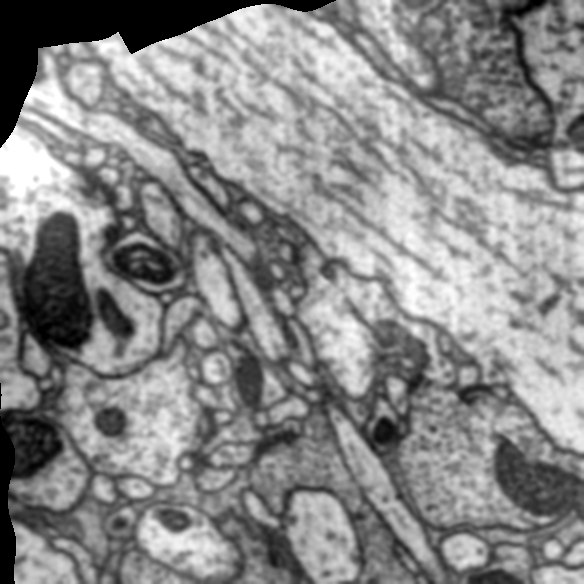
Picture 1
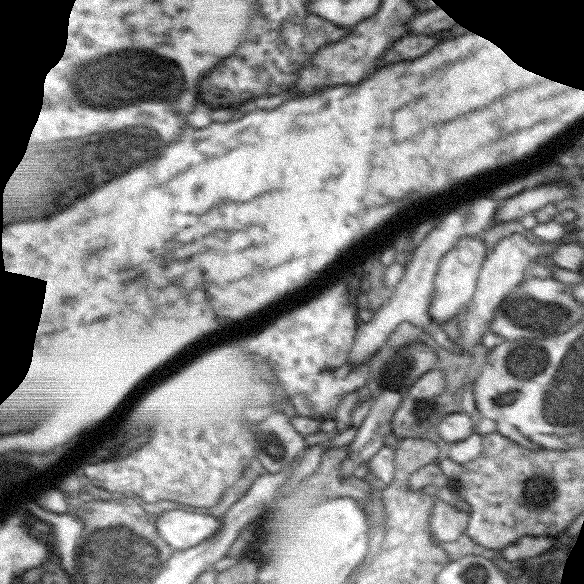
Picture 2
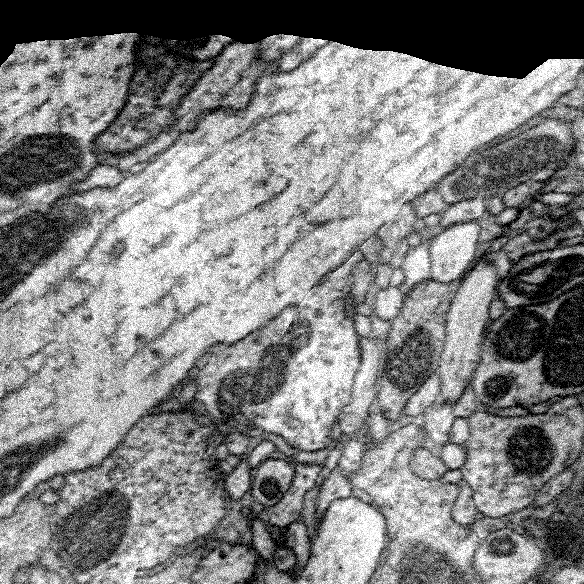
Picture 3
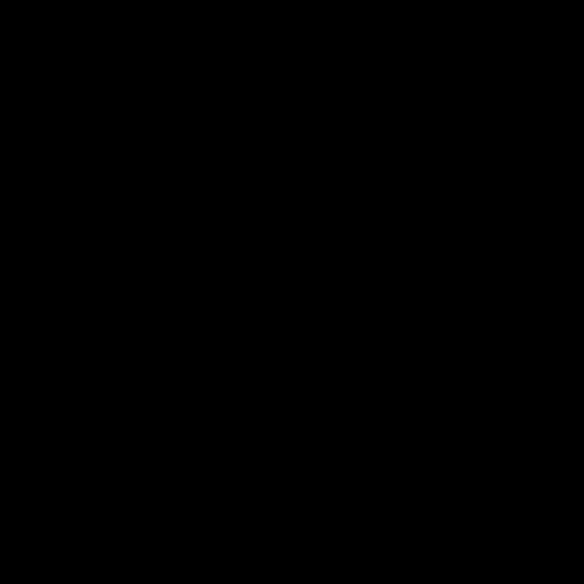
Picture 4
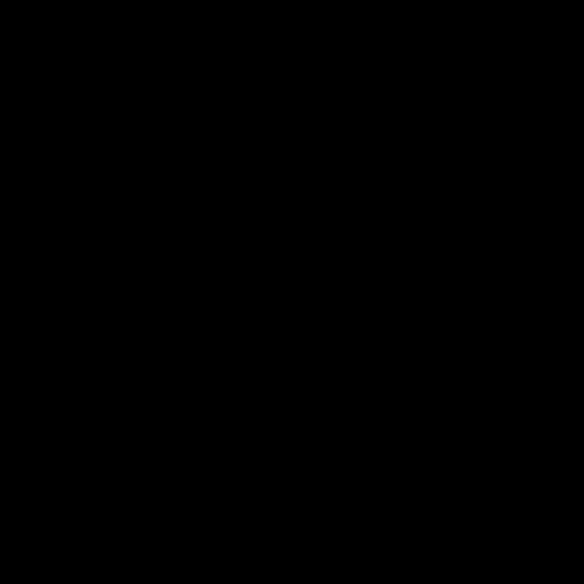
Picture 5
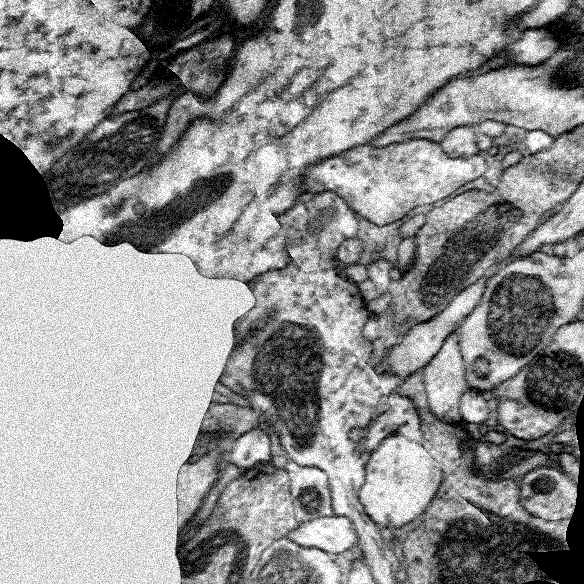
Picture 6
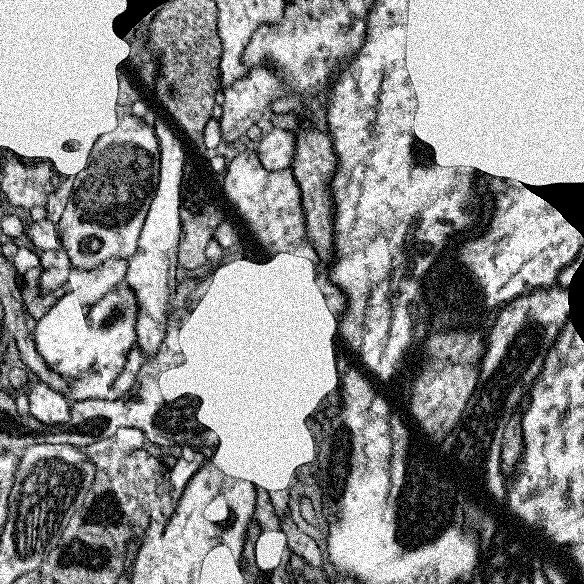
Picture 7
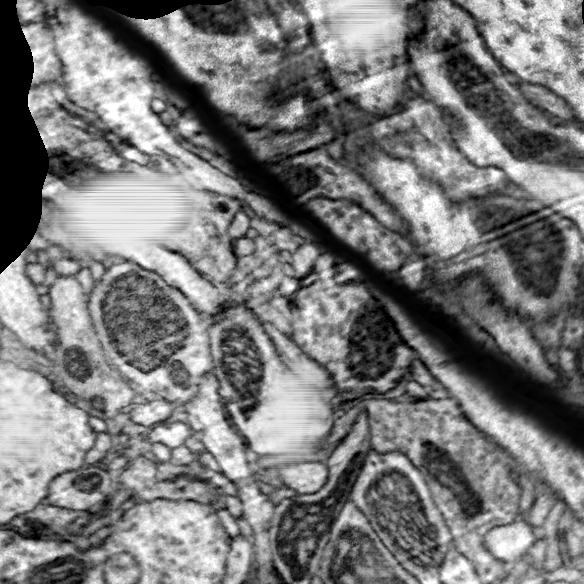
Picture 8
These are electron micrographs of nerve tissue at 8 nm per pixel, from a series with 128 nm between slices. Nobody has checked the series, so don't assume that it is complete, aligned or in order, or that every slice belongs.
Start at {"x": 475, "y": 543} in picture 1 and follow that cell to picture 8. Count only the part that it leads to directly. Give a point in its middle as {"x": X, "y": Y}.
{"x": 306, "y": 478}

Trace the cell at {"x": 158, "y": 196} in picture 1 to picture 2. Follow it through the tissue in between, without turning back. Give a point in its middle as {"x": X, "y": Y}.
{"x": 500, "y": 274}

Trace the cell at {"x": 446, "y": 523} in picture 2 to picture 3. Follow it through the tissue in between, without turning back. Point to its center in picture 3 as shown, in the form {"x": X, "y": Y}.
{"x": 464, "y": 513}

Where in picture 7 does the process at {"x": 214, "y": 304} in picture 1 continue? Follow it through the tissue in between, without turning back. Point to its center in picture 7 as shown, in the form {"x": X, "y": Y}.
{"x": 275, "y": 150}

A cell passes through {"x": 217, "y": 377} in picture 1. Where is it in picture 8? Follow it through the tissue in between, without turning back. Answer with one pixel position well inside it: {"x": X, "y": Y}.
{"x": 149, "y": 414}

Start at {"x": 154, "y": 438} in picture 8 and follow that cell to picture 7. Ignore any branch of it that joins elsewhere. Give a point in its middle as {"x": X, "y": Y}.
{"x": 25, "y": 260}

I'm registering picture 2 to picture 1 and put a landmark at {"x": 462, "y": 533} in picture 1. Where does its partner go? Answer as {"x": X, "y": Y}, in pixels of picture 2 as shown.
{"x": 171, "y": 512}

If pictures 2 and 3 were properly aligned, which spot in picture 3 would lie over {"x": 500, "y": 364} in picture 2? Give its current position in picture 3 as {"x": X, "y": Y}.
{"x": 496, "y": 339}

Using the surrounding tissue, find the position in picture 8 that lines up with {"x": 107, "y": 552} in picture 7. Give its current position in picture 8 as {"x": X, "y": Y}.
{"x": 483, "y": 489}

